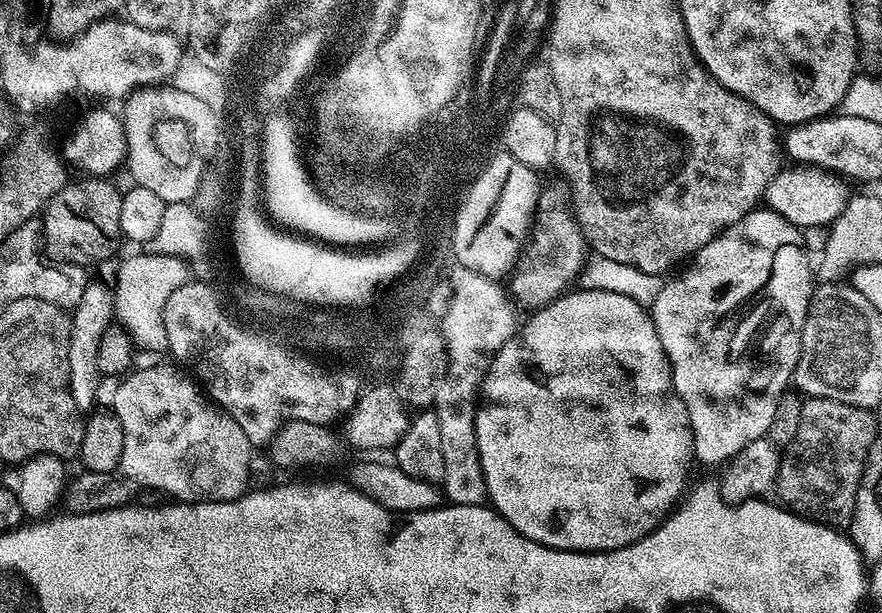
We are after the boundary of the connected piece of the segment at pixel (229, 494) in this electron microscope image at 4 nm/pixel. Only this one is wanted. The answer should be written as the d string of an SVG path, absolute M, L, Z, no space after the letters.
M152 364L149 368L138 370L136 368L119 381L110 405L118 422L122 422L124 435L119 475L124 475L130 483L137 484L140 488L165 492L168 498L176 502L205 504L238 499L250 488L248 479L252 476L254 445L248 441L246 434L242 434L242 426L238 426L234 418L230 418L206 398L191 375L168 364Z

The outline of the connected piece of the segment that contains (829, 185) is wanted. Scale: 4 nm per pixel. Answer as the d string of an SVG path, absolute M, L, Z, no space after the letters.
M788 167L777 172L776 177L770 182L770 186L764 191L763 203L782 218L786 218L786 222L796 225L801 230L820 228L823 224L823 228L831 226L842 214L842 210L849 200L849 185L835 172L828 172L824 168Z

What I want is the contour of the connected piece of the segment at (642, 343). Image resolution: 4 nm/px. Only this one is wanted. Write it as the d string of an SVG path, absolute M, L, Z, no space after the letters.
M580 288L579 290L565 292L563 296L559 296L554 302L545 304L543 308L535 309L529 316L532 317L525 324L523 321L522 327L517 331L516 335L509 338L496 351L496 355L493 356L492 363L488 366L488 372L484 376L482 403L476 410L476 445L478 446L480 465L486 478L486 490L488 491L487 503L495 508L502 518L506 518L506 522L510 522L510 526L514 526L514 530L518 530L518 534L522 534L534 542L538 542L542 546L565 548L567 552L613 552L622 546L630 546L634 542L638 542L646 534L654 531L664 521L664 517L676 507L686 488L684 479L688 476L688 466L694 462L690 418L688 417L686 406L678 399L676 388L671 383L672 363L668 361L666 354L662 350L662 340L658 338L658 330L652 321L652 313L649 309L643 308L638 302L634 302L634 298L626 298L626 294L610 294L610 290L586 290L585 288Z

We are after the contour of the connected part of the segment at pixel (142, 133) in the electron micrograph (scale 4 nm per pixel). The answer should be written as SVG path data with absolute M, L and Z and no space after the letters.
M172 86L137 88L123 101L124 112L122 111L127 148L126 169L128 168L137 185L158 194L165 205L191 201L199 188L199 180L213 159L213 145L216 143L216 126L213 119L216 108L184 88L168 87Z

